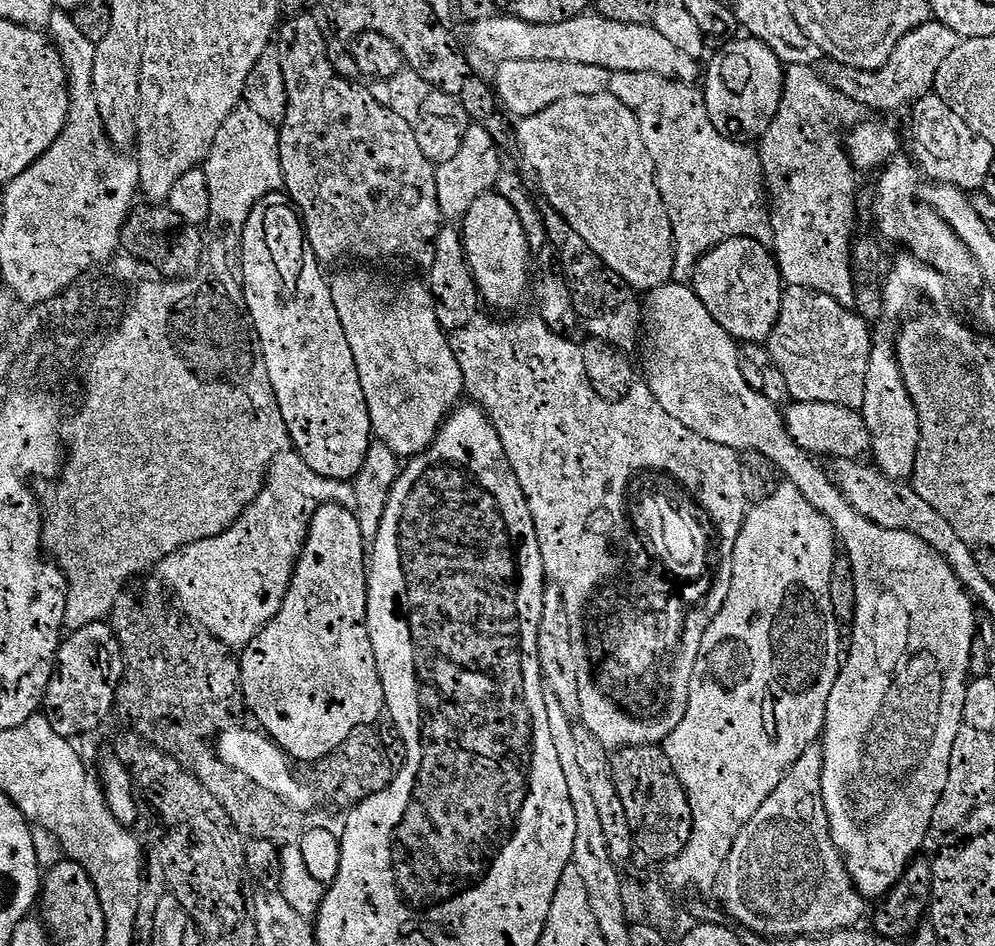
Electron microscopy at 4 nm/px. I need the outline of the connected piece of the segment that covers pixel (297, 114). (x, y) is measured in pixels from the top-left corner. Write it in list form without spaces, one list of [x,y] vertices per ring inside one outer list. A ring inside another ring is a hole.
[[[300,14],[295,18],[288,18],[281,28],[277,27],[274,32],[274,48],[276,44],[276,64],[275,71],[280,73],[280,78],[284,83],[284,118],[278,125],[278,143],[280,145],[280,175],[283,187],[288,187],[286,196],[294,205],[304,226],[304,235],[308,241],[317,261],[340,260],[343,256],[349,256],[352,260],[404,260],[407,256],[416,256],[424,247],[429,247],[433,239],[432,232],[432,212],[430,200],[424,197],[424,167],[426,161],[419,151],[414,147],[413,141],[404,133],[405,126],[399,119],[383,108],[374,99],[363,100],[352,88],[340,88],[340,80],[336,77],[336,72],[332,69],[332,64],[328,61],[328,56],[324,53],[324,43],[326,37],[318,27],[315,19],[307,20],[307,15]]]

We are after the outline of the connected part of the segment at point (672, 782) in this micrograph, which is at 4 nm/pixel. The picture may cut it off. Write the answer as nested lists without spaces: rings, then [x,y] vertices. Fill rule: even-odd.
[[[656,746],[617,748],[611,753],[610,767],[612,781],[616,787],[616,799],[624,811],[623,819],[629,826],[635,851],[637,853],[640,851],[648,860],[660,860],[659,862],[671,860],[688,843],[688,833],[692,830],[692,811],[688,806],[687,793],[676,779],[667,754]]]

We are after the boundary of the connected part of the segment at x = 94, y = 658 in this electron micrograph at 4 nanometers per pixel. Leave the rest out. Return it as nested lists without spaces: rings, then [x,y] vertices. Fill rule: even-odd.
[[[107,623],[75,629],[63,637],[56,651],[56,663],[42,701],[42,715],[60,736],[84,736],[94,731],[108,715],[113,715],[116,692],[123,676],[124,656]]]

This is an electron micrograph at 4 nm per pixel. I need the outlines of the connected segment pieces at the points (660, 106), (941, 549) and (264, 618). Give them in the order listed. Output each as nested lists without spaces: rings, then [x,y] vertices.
[[[637,72],[611,73],[607,87],[610,95],[625,104],[636,119],[644,151],[652,162],[660,203],[666,213],[667,223],[668,220],[672,223],[670,240],[676,243],[676,264],[684,274],[691,273],[696,261],[722,241],[739,236],[760,238],[766,232],[766,216],[760,213],[760,200],[762,204],[765,186],[759,155],[753,149],[751,152],[747,143],[729,140],[709,124],[701,93],[694,89],[669,82],[661,76]]]
[[[836,458],[831,461],[831,464],[830,475],[836,487],[840,489],[846,503],[855,512],[862,514],[862,518],[886,530],[896,530],[913,535],[929,549],[939,553],[941,557],[950,558],[948,556],[955,554],[958,544],[948,525],[941,520],[937,512],[930,510],[930,506],[926,506],[926,502],[922,502],[922,498],[918,498],[918,494],[911,487],[888,479],[883,472],[867,463],[864,465],[864,462]]]
[[[264,499],[253,500],[222,534],[194,542],[170,554],[158,565],[158,572],[166,572],[170,582],[176,586],[172,594],[180,602],[179,611],[200,631],[220,640],[230,650],[247,648],[250,641],[278,615],[298,558],[295,526],[276,524],[280,516],[272,512],[271,502]]]

